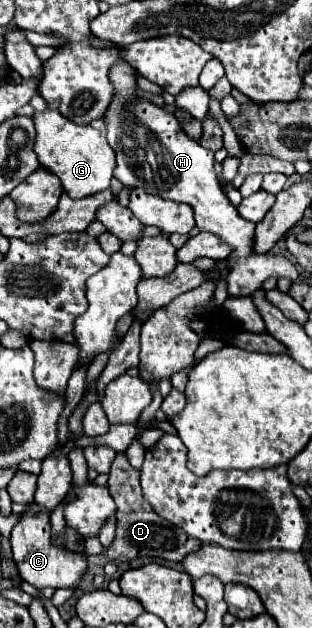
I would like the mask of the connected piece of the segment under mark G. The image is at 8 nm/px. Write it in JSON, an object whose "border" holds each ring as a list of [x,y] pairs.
{"border":[[[44,110],[34,114],[36,124],[36,144],[34,152],[38,156],[38,162],[42,168],[58,176],[62,190],[70,198],[84,198],[92,196],[96,192],[102,192],[110,186],[112,170],[114,170],[114,150],[108,146],[104,136],[104,120],[94,120],[92,124],[72,124],[70,120],[64,120],[54,110]]]}

